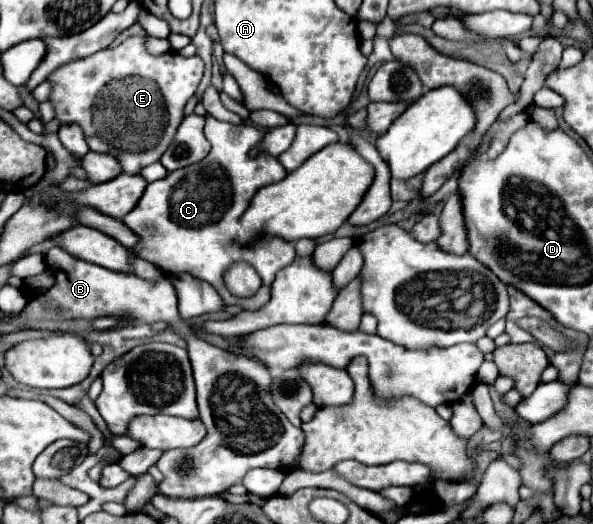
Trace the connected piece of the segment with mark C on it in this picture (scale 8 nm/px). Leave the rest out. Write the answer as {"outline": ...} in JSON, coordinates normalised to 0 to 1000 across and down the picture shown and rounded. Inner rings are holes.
{"outline":[[[352,218],[346,229],[346,260],[356,271],[356,290],[349,302],[315,321],[295,324],[265,347],[255,347],[228,401],[221,401],[207,424],[238,454],[238,462],[224,473],[231,489],[275,511],[278,523],[319,519],[329,531],[352,538],[376,569],[379,584],[406,584],[410,592],[430,595],[454,576],[464,523],[494,500],[497,462],[447,447],[430,454],[423,469],[410,473],[386,443],[386,427],[410,412],[437,359],[477,344],[484,324],[477,324],[477,313],[464,298],[454,298],[444,286],[423,302],[423,286],[444,267],[444,252],[437,244],[369,233]],[[393,500],[420,500],[440,527],[444,546],[430,565],[390,569],[383,557],[376,542],[376,519]]]}

